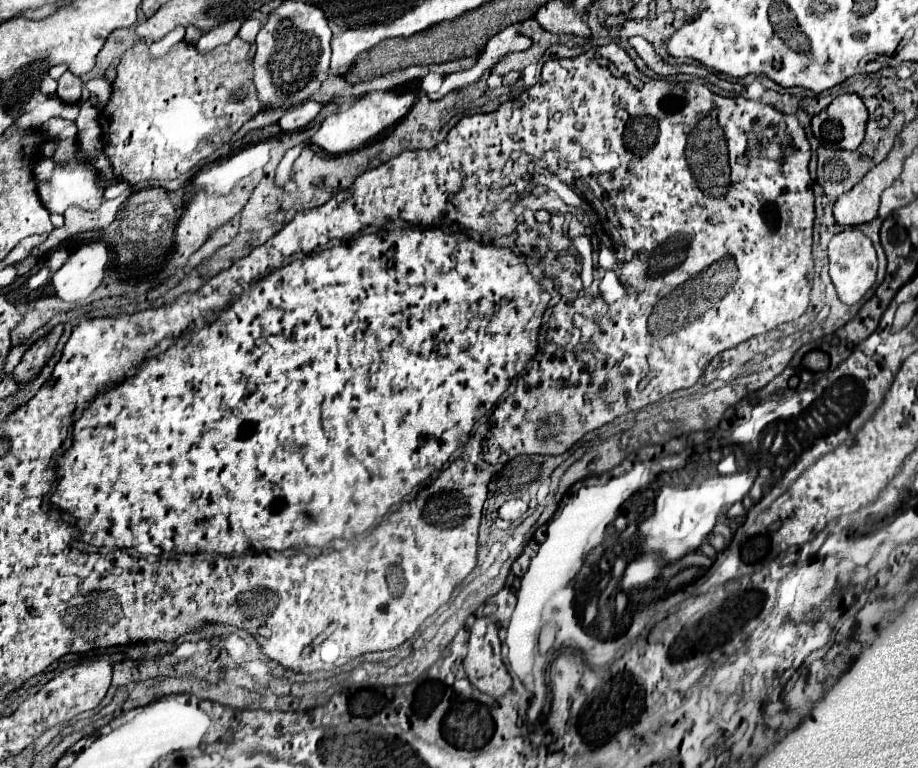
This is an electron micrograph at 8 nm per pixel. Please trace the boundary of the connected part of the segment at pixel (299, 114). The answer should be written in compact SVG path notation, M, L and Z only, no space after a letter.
M305 101L305 105L301 105L295 111L287 111L281 119L279 125L283 131L297 131L303 129L307 123L311 123L315 119L315 115L321 111L321 103L317 101Z

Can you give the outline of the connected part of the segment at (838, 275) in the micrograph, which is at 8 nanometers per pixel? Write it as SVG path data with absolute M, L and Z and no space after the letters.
M845 229L839 235L833 235L829 241L829 277L837 289L839 299L845 305L855 305L875 283L877 275L877 255L871 239L857 229Z

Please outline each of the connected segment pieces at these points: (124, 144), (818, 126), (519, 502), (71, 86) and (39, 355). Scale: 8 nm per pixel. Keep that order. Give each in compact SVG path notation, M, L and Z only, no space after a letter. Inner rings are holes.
M235 37L231 43L227 45L221 45L209 53L197 53L193 49L193 45L187 45L185 41L177 43L165 57L161 59L151 59L149 53L147 53L149 45L147 43L137 43L133 45L131 49L125 51L125 55L121 57L121 63L117 67L117 79L113 81L113 97L111 97L111 103L101 111L99 115L99 123L101 123L101 129L103 129L103 153L109 157L111 161L111 167L113 167L113 179L115 181L127 181L131 185L147 185L149 181L171 181L171 179L177 179L181 175L185 175L191 167L195 167L199 161L207 159L209 155L213 155L219 147L223 147L231 137L233 133L245 123L249 121L251 117L255 117L259 111L261 111L261 103L257 99L257 91L255 91L255 85L253 85L253 73L251 73L251 65L245 63L247 59L247 51L249 51L249 43ZM241 89L245 89L245 97L233 97L237 93L241 93Z
M839 95L827 109L811 119L813 135L823 147L855 151L865 135L867 109L863 101L851 95Z
M511 499L511 501L507 501L507 503L503 503L499 507L499 519L503 519L503 521L515 521L515 519L519 519L524 515L527 509L527 501L523 501L523 499Z
M65 71L65 75L59 77L59 99L63 103L79 103L81 99L81 79L73 77L73 73Z
M57 325L49 335L45 335L45 337L39 339L39 341L35 341L35 343L27 349L27 353L25 353L23 359L21 359L21 363L19 363L19 365L15 367L15 371L11 373L11 377L13 377L19 385L21 385L21 383L29 383L31 379L35 379L35 377L41 373L41 369L45 367L45 363L47 363L49 357L53 355L55 345L57 345L61 333L63 333L63 325Z

